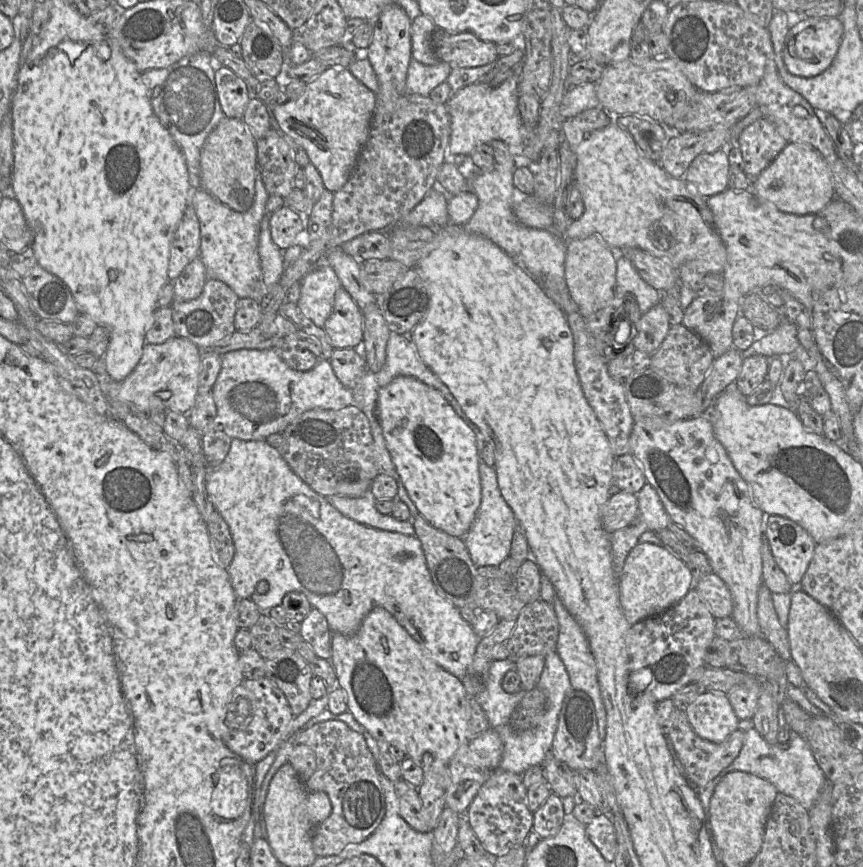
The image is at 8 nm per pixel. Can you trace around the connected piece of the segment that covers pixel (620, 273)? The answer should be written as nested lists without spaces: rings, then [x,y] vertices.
[[[613,250],[617,258],[615,297],[635,299],[642,314],[662,300],[662,293],[645,282],[622,250]]]

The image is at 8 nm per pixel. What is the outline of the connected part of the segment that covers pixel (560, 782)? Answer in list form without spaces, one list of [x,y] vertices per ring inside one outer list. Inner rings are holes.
[[[551,749],[545,754],[542,767],[543,777],[552,793],[561,798],[573,796],[576,804],[582,802],[577,792],[574,771],[565,762],[559,760]]]

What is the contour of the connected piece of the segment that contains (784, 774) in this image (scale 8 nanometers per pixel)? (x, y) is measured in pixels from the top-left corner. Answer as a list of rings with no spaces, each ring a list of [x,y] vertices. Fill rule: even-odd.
[[[755,727],[745,733],[743,747],[736,759],[725,768],[716,778],[711,780],[706,787],[696,789],[698,798],[702,804],[706,826],[709,830],[709,809],[714,790],[720,780],[733,771],[750,773],[772,783],[778,792],[796,799],[805,809],[810,810],[819,797],[819,794],[827,782],[827,779],[819,767],[813,752],[806,739],[795,732],[790,732],[789,747],[786,750],[780,748],[780,744],[771,745],[757,732]]]

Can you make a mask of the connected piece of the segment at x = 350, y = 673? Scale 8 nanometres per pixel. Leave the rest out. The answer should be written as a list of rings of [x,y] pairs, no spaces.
[[[381,606],[374,607],[362,620],[358,630],[353,635],[332,632],[331,649],[330,661],[337,676],[337,686],[342,688],[347,694],[347,711],[352,713],[356,721],[382,745],[396,744],[397,746],[403,746],[406,755],[417,765],[422,766],[422,758],[425,753],[430,753],[434,759],[448,764],[457,750],[469,741],[467,730],[470,719],[470,698],[466,694],[461,680],[439,666],[385,608]]]

